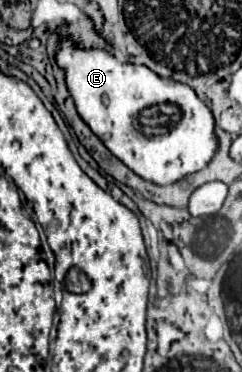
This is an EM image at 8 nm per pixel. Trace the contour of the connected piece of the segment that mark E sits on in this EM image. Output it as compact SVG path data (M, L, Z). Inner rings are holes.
M69 40L59 46L57 64L65 70L79 116L137 176L165 186L211 162L217 150L215 120L189 86L157 78L147 66L121 64L107 50L79 50ZM157 104L173 104L179 114L173 116L173 108L153 108Z

